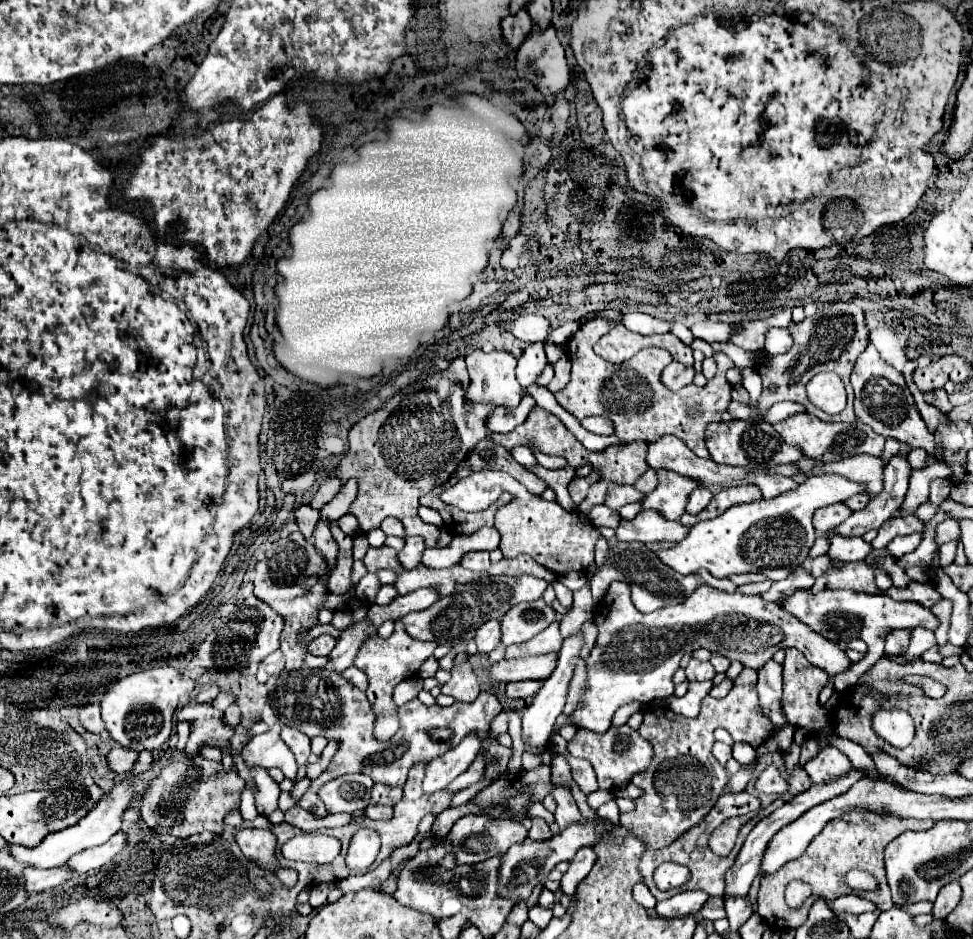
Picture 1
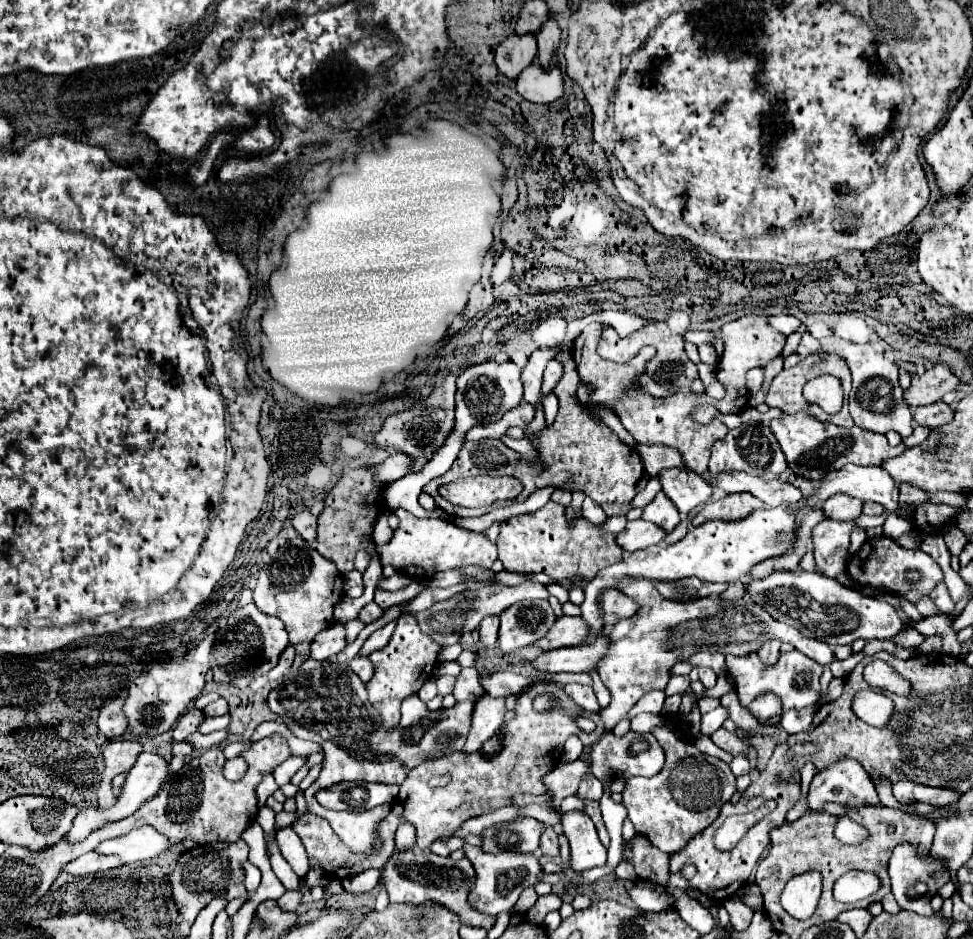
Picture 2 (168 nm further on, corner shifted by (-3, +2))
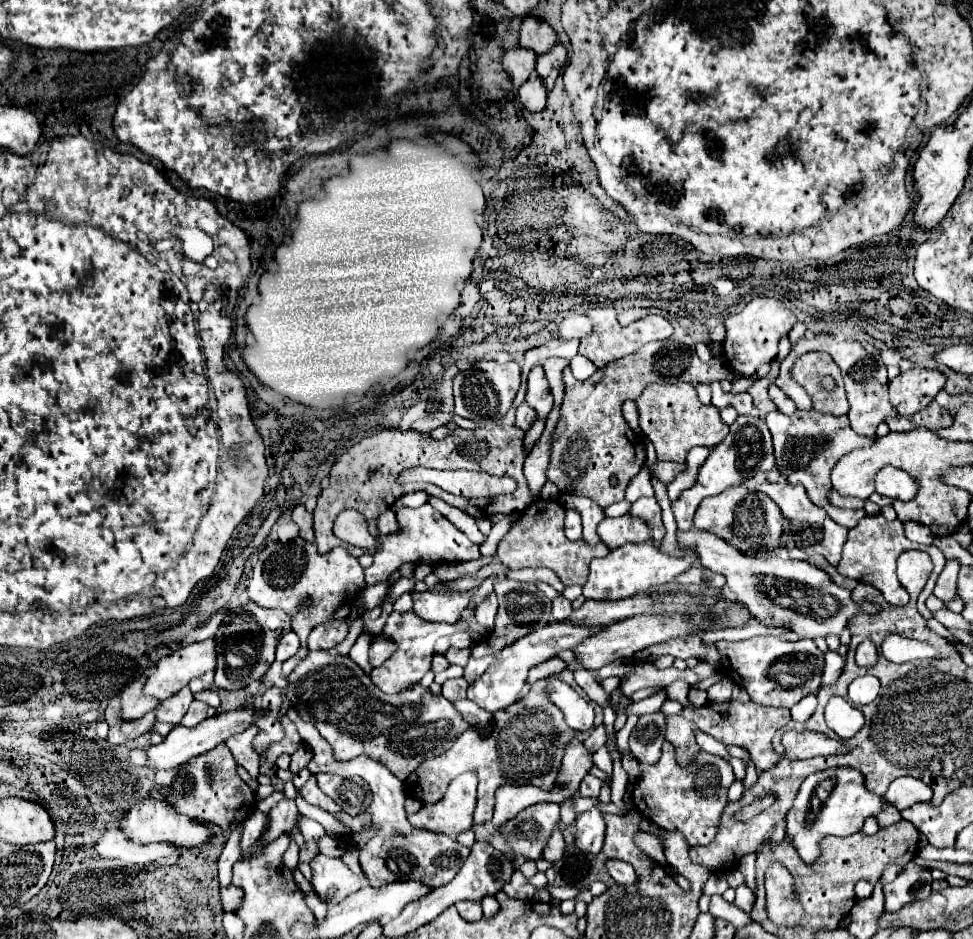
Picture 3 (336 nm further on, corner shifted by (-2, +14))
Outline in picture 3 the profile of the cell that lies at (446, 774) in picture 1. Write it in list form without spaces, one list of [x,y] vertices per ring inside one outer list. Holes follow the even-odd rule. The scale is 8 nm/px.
[[[566,621],[550,623],[546,627],[540,627],[540,629],[532,631],[530,635],[518,639],[514,645],[508,645],[502,651],[496,653],[494,663],[488,667],[488,671],[468,687],[468,699],[474,701],[484,711],[490,711],[490,713],[506,709],[508,705],[512,705],[516,701],[520,689],[524,687],[524,681],[528,677],[530,667],[534,667],[534,665],[538,665],[546,659],[552,659],[560,649],[574,649],[584,637],[594,635],[598,631],[600,631],[600,627],[596,627],[596,629],[576,627],[576,625],[568,625]]]

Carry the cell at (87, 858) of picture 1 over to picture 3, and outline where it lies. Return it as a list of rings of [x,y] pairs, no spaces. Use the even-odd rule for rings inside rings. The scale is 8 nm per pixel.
[[[142,799],[138,801],[134,807],[130,807],[130,811],[126,813],[126,819],[120,827],[124,831],[124,835],[132,841],[132,843],[172,843],[176,847],[194,847],[200,843],[206,843],[210,839],[210,831],[206,829],[206,825],[176,813],[170,805],[166,805],[160,799]]]

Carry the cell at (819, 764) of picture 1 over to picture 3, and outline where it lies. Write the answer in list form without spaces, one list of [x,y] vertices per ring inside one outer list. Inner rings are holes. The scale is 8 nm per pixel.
[[[832,767],[820,773],[812,773],[804,779],[792,809],[788,811],[788,837],[792,837],[794,847],[798,849],[802,861],[812,863],[818,859],[818,841],[824,835],[838,835],[846,837],[856,831],[860,831],[864,819],[876,817],[880,827],[888,827],[892,823],[898,823],[900,811],[894,805],[888,805],[888,801],[882,801],[882,795],[872,793],[864,787],[864,775],[858,769],[852,767]]]

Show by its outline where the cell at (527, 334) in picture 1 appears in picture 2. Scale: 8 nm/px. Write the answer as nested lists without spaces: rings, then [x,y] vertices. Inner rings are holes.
[[[549,317],[537,325],[537,329],[533,331],[533,339],[539,347],[549,349],[559,345],[565,339],[565,333],[567,333],[567,321],[561,317]]]

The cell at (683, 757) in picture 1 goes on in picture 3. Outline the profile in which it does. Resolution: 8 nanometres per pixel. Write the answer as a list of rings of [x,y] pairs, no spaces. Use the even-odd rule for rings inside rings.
[[[664,741],[660,761],[656,765],[640,765],[640,779],[636,783],[640,797],[634,797],[636,807],[660,829],[680,831],[688,845],[708,845],[716,835],[722,809],[728,803],[728,787],[734,781],[732,767],[722,757],[706,751],[696,753],[696,761],[684,767],[678,765],[674,755],[676,749],[672,749],[672,743]]]

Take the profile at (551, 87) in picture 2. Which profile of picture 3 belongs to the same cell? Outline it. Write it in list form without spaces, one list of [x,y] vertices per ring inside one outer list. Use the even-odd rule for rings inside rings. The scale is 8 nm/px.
[[[532,75],[524,85],[520,85],[518,95],[520,95],[522,105],[530,111],[542,111],[546,107],[544,81],[540,81],[540,77],[536,77],[536,75]]]

